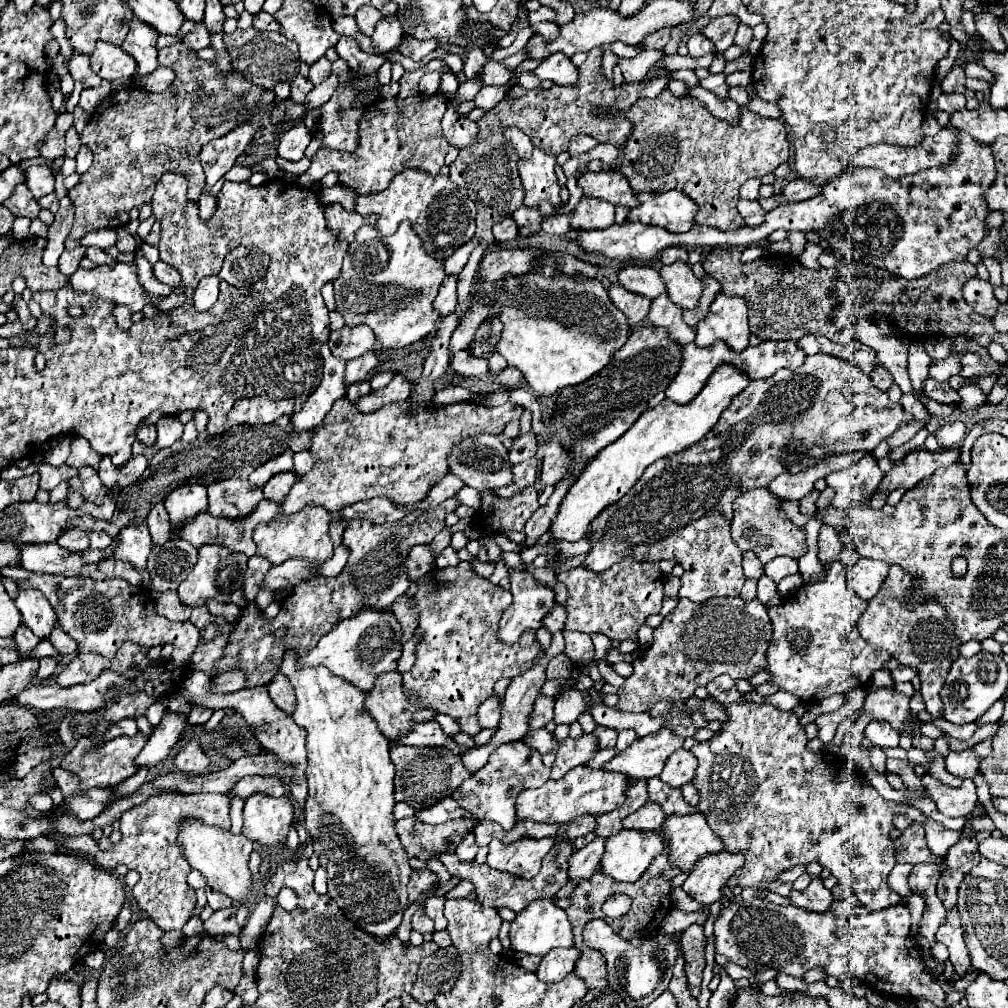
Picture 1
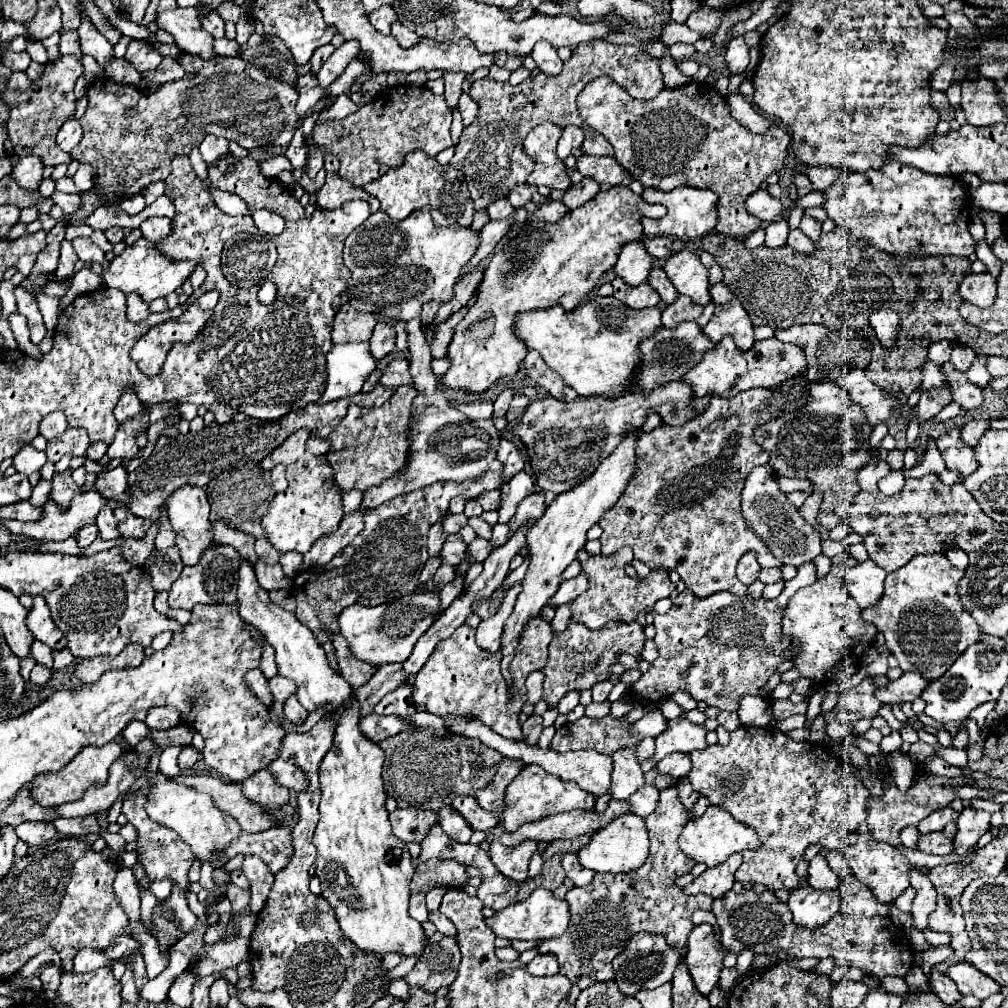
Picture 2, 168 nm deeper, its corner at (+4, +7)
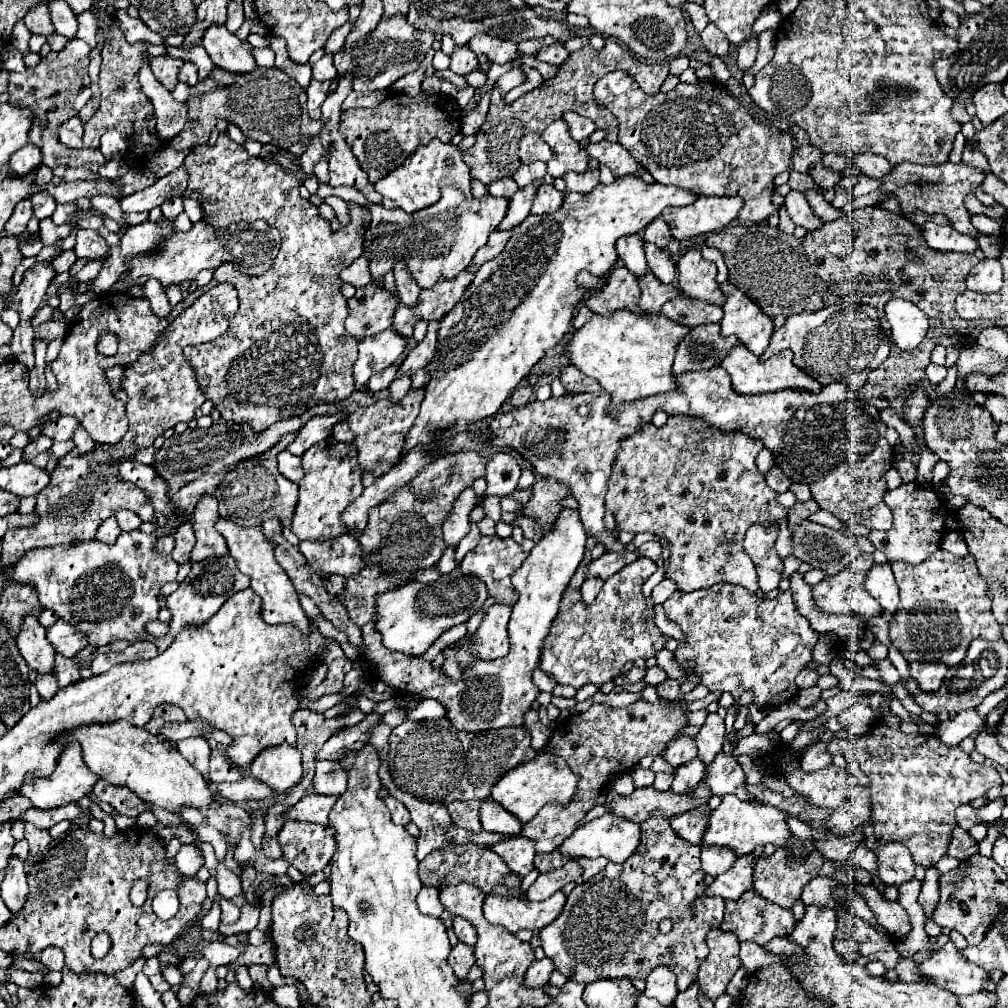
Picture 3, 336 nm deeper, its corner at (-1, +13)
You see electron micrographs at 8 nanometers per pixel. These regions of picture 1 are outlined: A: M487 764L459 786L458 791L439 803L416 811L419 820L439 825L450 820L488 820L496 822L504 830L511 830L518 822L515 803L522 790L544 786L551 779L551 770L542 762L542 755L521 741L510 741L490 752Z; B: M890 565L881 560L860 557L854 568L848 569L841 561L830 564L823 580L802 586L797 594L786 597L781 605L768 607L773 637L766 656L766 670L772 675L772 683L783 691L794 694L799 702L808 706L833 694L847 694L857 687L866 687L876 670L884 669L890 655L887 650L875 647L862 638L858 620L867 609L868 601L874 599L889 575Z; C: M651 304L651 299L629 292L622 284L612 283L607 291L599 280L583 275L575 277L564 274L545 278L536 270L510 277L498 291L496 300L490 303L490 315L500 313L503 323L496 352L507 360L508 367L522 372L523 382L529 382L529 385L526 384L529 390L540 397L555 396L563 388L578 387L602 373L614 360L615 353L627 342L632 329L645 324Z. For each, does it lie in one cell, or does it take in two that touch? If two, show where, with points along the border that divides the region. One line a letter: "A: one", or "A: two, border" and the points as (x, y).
A: two, border (450, 797), (467, 810), (474, 819)
B: two, border (850, 569), (847, 577), (848, 586), (860, 598), (867, 601)
C: two, border (608, 291), (607, 293), (612, 303), (633, 327)

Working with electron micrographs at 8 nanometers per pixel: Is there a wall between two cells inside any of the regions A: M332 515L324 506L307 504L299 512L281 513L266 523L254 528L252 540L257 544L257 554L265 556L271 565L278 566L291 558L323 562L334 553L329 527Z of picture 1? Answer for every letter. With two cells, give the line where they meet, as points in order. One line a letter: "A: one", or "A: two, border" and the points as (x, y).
A: one

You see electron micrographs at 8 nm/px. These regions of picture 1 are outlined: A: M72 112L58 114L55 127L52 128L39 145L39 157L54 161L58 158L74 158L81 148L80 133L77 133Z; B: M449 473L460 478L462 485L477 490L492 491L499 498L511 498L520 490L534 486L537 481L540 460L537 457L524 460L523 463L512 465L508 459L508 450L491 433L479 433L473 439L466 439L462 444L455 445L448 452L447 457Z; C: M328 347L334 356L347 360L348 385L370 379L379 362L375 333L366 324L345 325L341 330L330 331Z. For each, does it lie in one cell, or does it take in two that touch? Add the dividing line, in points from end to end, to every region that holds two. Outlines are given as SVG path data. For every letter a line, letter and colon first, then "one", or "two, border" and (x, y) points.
A: two, border (72, 127), (65, 133), (66, 156)
B: two, border (512, 465), (510, 468), (510, 482), (494, 487), (491, 490)
C: two, border (376, 346), (368, 348), (361, 355), (350, 358), (347, 361)

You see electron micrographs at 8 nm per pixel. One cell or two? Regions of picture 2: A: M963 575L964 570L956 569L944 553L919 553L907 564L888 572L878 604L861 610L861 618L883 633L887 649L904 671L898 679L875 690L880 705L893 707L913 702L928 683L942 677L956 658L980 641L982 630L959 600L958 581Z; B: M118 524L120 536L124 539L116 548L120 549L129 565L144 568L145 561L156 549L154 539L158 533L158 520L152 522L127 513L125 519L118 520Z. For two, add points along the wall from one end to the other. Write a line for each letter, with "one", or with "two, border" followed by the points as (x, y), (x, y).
A: two, border (904, 672), (917, 672), (928, 682)
B: two, border (154, 522), (141, 537), (124, 538)

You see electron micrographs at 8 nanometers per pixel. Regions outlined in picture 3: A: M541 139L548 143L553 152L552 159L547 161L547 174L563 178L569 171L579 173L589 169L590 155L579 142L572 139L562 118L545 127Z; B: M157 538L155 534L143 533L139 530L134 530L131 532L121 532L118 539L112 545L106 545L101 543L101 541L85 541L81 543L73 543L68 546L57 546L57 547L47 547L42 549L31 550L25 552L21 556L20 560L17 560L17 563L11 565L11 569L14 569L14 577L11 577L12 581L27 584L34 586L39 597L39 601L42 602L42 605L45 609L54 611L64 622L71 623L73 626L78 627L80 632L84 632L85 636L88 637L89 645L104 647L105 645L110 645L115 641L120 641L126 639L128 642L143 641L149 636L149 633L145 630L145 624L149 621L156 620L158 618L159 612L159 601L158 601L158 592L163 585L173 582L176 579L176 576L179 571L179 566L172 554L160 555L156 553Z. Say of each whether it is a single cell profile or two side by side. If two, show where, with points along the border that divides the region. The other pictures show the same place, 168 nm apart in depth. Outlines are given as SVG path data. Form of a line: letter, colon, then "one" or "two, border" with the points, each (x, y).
A: one
B: one

